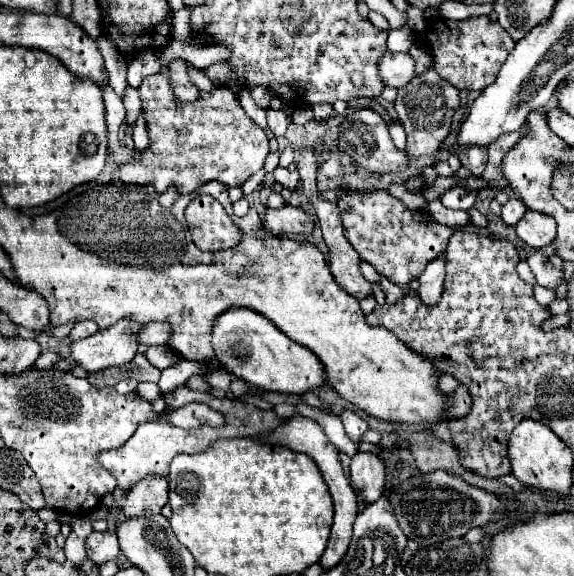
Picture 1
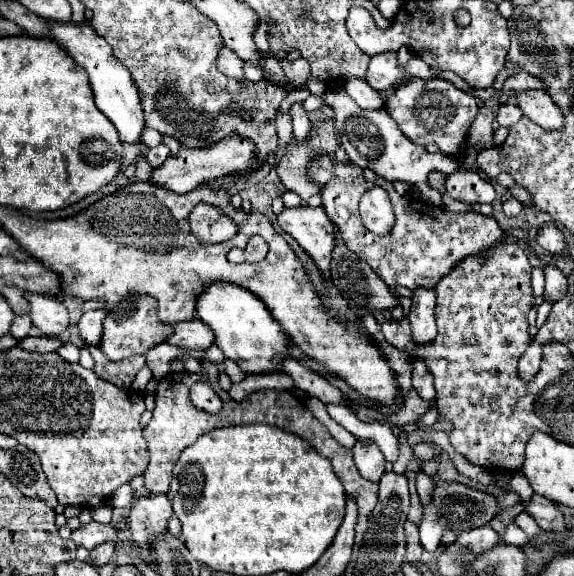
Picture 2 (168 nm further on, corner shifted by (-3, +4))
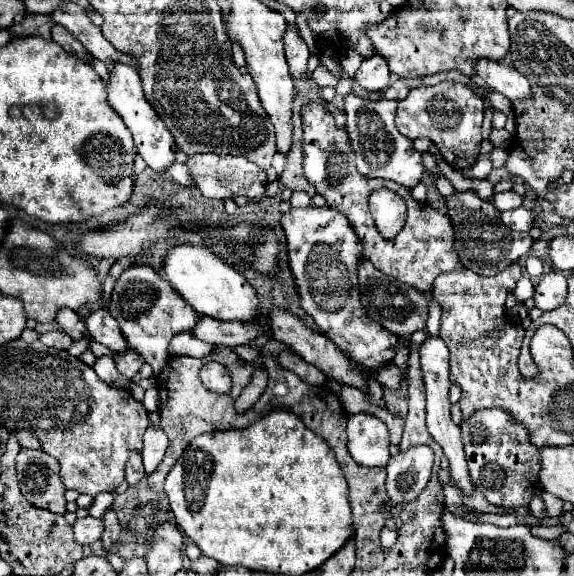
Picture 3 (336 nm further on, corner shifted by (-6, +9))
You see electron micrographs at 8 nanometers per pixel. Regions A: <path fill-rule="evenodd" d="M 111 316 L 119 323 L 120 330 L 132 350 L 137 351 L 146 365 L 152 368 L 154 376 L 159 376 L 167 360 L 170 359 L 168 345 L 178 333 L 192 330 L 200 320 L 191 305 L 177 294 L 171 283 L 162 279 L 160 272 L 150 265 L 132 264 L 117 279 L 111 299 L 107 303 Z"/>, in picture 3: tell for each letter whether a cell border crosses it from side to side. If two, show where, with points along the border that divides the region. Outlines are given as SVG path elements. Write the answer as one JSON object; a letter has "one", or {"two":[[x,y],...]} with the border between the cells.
{"A":"one"}

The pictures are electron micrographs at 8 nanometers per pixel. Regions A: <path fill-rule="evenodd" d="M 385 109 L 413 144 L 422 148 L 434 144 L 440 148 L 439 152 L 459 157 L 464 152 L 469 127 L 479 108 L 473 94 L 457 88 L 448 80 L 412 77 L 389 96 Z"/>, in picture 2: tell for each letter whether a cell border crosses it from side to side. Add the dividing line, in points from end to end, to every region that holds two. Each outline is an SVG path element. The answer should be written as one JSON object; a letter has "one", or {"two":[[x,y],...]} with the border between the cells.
{"A":"one"}

